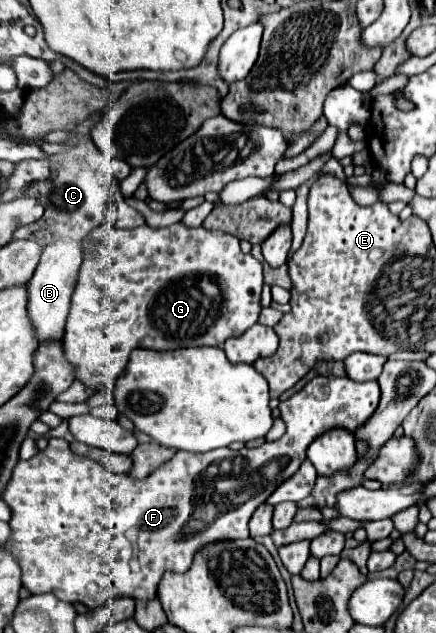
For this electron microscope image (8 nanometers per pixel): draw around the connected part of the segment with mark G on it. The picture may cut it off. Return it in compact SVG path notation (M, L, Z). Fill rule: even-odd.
M104 223L102 227L96 227L86 235L82 241L82 253L84 261L80 265L78 285L72 295L70 313L66 319L66 333L64 333L64 355L72 369L76 371L76 379L94 391L112 391L116 387L118 377L126 371L128 359L132 349L150 349L150 351L174 351L184 347L220 347L226 339L232 335L242 335L246 329L250 329L260 315L260 293L262 293L262 263L258 263L252 255L244 255L240 251L240 243L234 235L222 233L222 231L206 231L204 227L188 229L182 223L174 223L164 229L152 229L148 225L140 225L136 229L116 229L110 223Z

